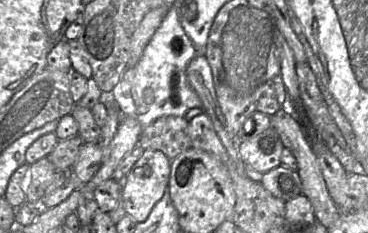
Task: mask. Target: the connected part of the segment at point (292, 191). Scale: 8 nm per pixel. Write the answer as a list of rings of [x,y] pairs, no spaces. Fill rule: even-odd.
[[[279,165],[264,173],[260,183],[274,197],[285,202],[302,194],[302,184],[298,171],[284,165]]]

